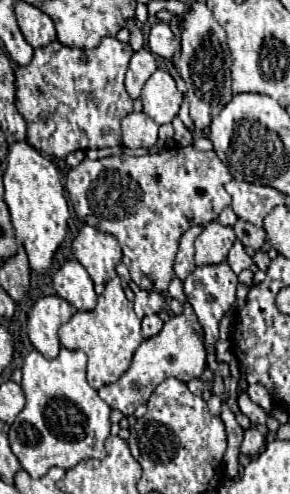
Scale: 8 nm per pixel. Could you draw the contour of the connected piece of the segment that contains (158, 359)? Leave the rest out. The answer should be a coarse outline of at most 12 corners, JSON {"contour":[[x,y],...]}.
{"contour":[[183,281],[183,303],[159,335],[145,339],[131,367],[99,397],[125,417],[167,377],[189,383],[207,367],[201,323]]}

